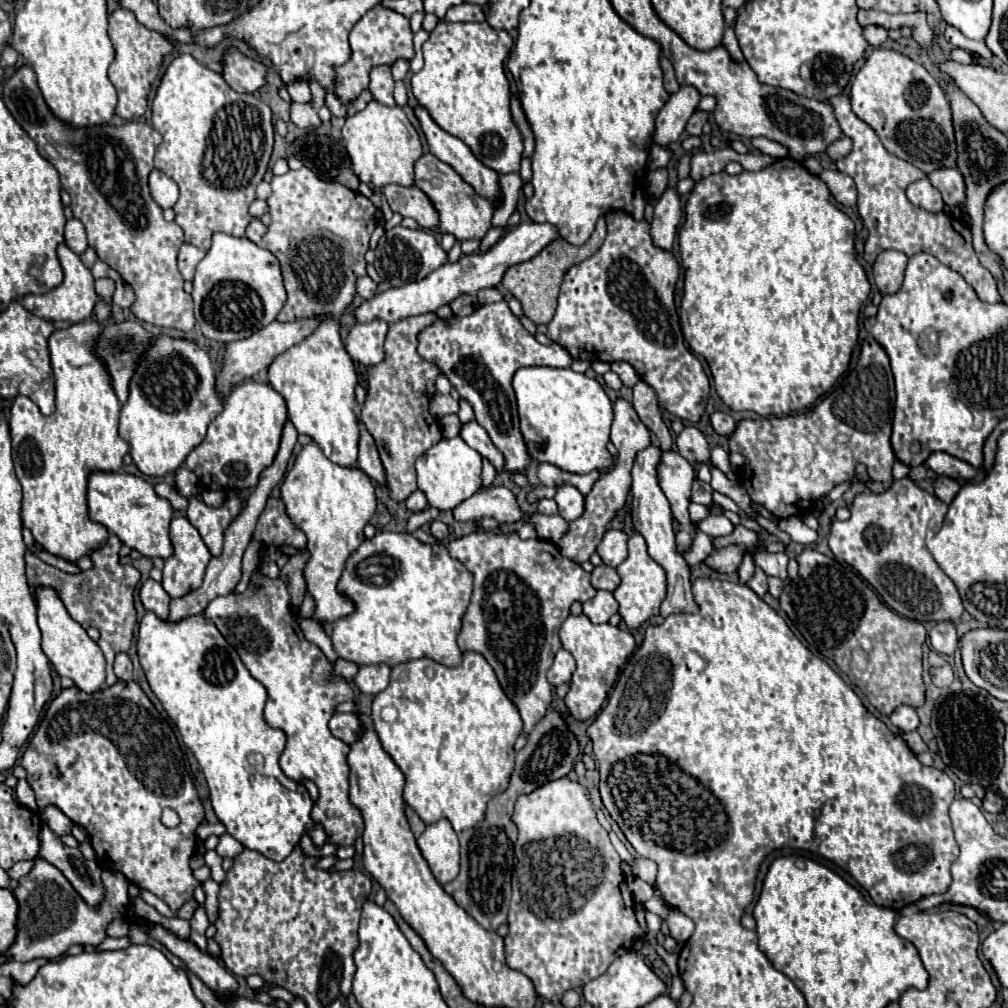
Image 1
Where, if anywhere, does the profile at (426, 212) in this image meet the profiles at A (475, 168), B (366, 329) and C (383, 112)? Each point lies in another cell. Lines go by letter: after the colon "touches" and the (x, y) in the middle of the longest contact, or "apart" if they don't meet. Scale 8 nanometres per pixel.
A: apart
B: apart
C: touches (397, 184)

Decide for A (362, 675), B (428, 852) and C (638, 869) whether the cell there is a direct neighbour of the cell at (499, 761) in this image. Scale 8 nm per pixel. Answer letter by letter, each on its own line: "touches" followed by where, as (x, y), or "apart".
A: touches (387, 684)
B: touches (448, 820)
C: apart

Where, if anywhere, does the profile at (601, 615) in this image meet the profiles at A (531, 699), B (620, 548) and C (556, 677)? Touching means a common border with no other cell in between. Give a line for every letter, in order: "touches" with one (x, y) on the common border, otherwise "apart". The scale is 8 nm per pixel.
A: touches (590, 598)
B: apart
C: apart

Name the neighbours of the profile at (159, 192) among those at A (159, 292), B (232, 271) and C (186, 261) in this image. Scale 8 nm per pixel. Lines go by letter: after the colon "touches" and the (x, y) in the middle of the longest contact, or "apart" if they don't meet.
A: touches (150, 193)
B: apart
C: apart

